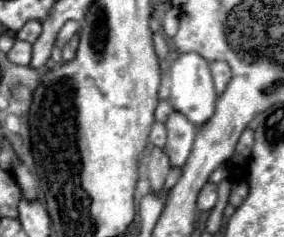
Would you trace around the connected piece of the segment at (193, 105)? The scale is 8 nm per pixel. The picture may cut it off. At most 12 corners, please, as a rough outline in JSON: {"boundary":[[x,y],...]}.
{"boundary":[[181,53],[171,69],[171,105],[197,127],[215,111],[209,63]]}

